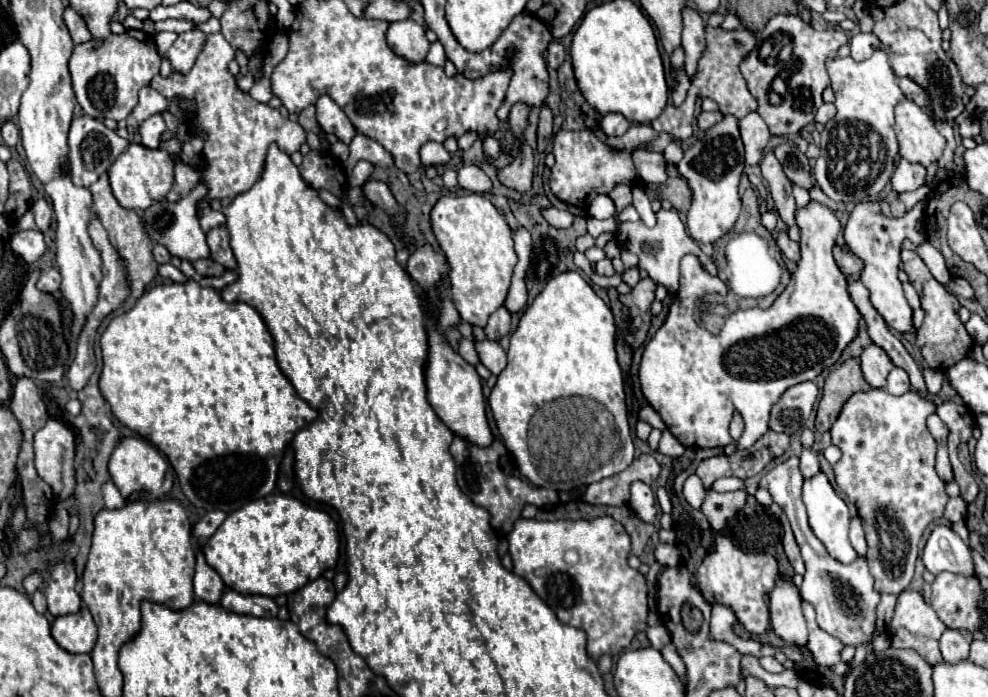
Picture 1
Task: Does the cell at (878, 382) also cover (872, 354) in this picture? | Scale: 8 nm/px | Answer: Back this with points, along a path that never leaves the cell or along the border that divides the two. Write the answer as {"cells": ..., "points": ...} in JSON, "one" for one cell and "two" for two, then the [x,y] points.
{"cells":"one","points":[[874,368]]}

